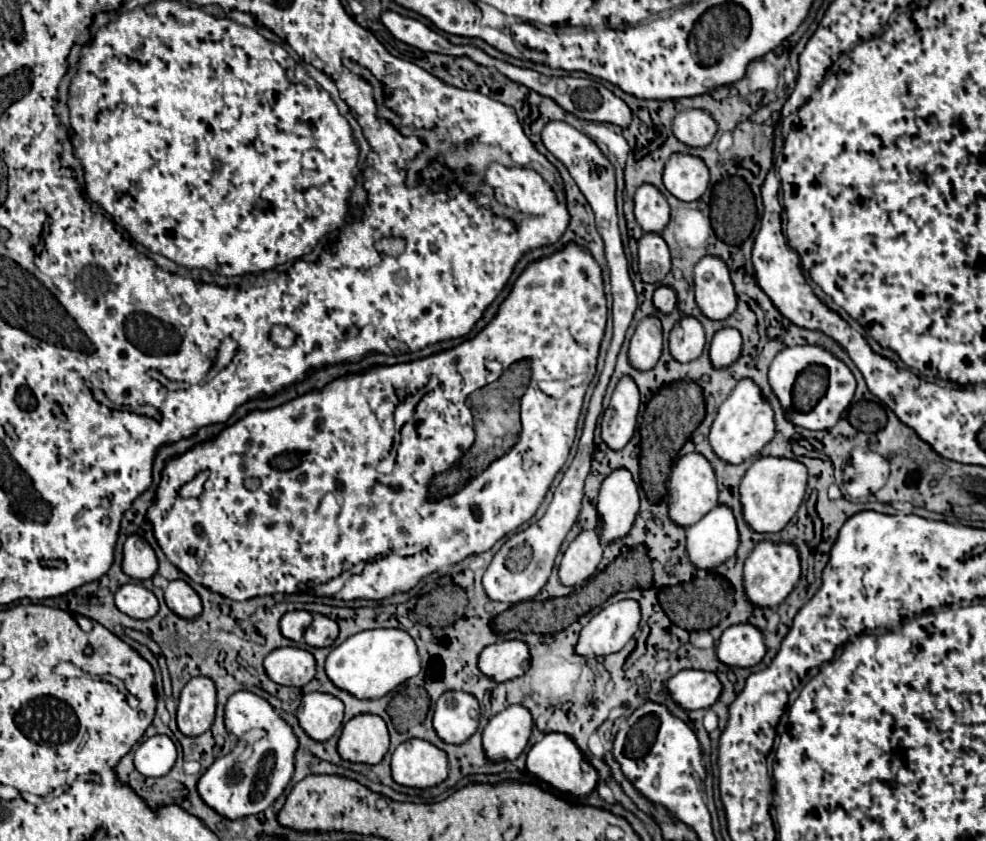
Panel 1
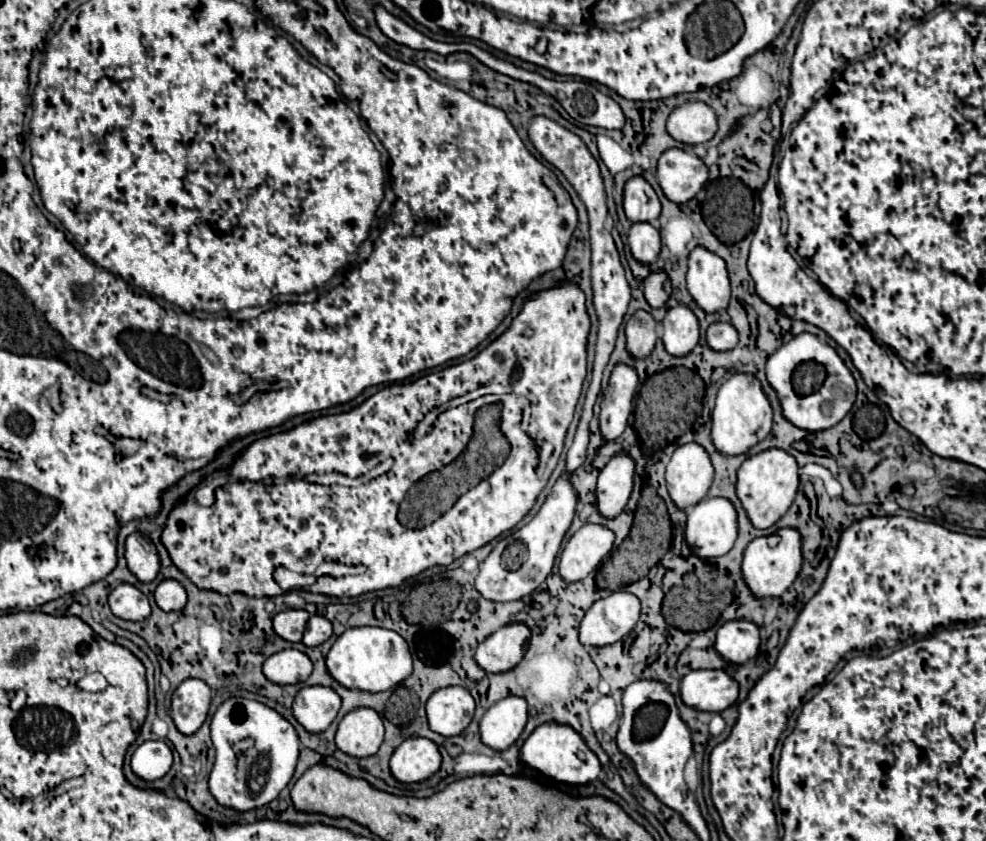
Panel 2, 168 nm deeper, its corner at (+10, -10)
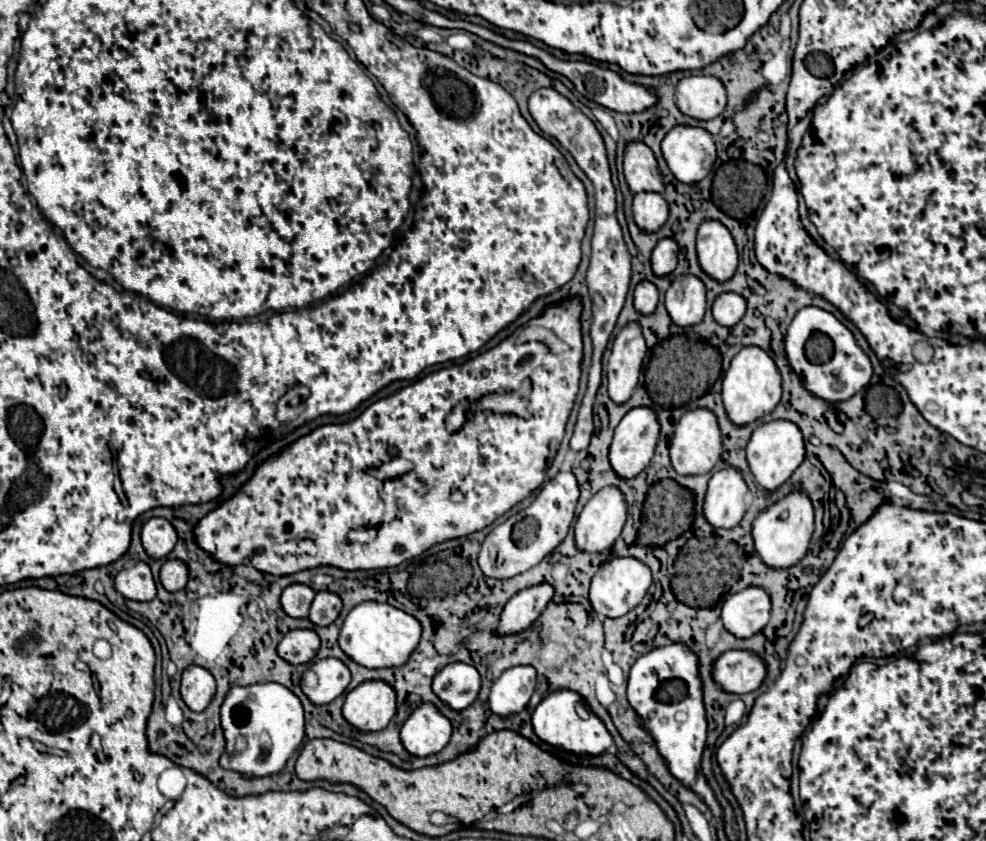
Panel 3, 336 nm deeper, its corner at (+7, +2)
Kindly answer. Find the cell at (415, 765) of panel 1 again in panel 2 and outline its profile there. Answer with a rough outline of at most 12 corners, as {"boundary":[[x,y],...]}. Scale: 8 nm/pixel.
{"boundary":[[405,739],[389,769],[399,783],[419,783],[441,767],[433,741]]}

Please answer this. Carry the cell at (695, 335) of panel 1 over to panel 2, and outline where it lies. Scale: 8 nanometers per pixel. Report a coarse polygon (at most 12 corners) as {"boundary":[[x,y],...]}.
{"boundary":[[683,305],[663,319],[663,345],[685,357],[699,341],[697,317]]}

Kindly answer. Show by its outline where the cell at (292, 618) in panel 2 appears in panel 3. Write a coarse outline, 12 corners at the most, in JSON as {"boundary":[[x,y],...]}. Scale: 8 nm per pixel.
{"boundary":[[292,583],[282,593],[290,617],[306,617],[314,591]]}

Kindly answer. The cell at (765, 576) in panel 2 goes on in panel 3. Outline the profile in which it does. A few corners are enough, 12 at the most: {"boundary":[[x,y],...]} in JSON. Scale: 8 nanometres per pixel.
{"boundary":[[800,487],[766,507],[752,529],[768,567],[808,551],[814,507]]}

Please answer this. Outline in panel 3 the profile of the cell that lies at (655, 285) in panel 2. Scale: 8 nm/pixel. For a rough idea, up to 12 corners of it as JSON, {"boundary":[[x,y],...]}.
{"boundary":[[670,237],[656,243],[652,269],[670,275],[676,267],[678,243]]}

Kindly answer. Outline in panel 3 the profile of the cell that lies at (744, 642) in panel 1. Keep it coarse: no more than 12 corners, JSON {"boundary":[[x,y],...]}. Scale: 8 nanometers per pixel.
{"boundary":[[746,587],[722,605],[722,623],[752,637],[770,619],[770,595]]}

